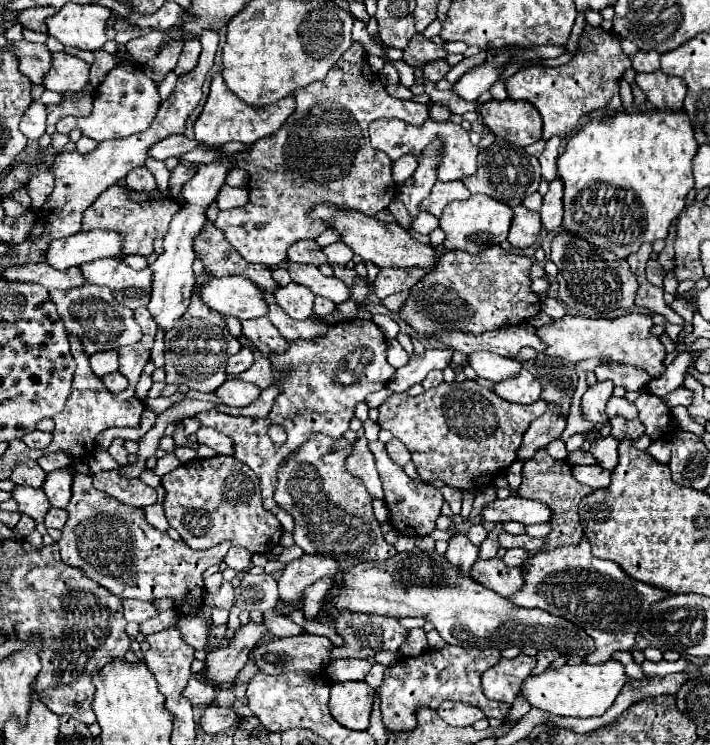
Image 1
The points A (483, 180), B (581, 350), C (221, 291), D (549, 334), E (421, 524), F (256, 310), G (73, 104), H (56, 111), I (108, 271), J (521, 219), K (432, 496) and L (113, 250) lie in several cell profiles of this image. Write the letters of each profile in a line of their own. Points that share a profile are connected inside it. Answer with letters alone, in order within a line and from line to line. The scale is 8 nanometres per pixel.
A
B D
C F
E K
G H
I
J
L

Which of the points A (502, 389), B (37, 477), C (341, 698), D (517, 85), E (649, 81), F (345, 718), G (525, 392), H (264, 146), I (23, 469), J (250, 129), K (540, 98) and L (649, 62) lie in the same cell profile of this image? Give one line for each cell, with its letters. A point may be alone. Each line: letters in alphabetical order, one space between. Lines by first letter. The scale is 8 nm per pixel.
A G
B I
C F
D K
E
H
J
L

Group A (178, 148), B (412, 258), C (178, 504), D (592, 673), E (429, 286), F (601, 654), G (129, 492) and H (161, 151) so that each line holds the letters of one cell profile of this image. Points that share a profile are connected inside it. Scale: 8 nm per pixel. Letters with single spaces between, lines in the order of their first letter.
A H
B
C
D
E
F
G

